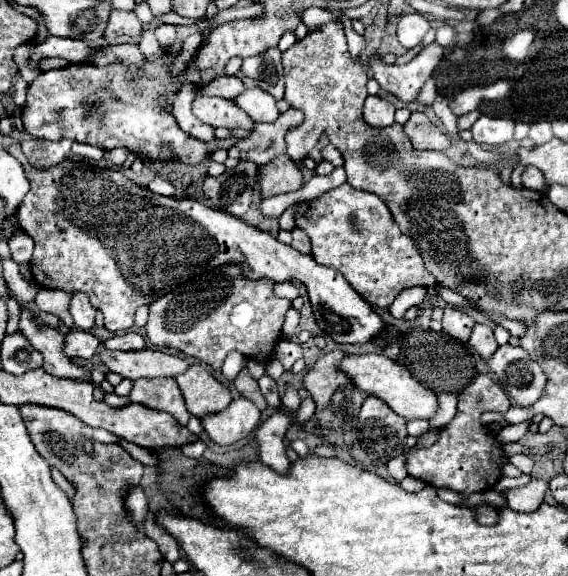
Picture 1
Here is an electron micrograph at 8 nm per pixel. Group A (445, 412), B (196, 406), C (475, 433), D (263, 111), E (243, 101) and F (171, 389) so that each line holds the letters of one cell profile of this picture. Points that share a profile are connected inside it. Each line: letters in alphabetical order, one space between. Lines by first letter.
A
B
C
D E
F

